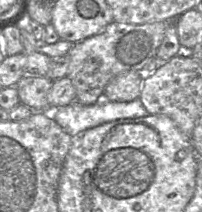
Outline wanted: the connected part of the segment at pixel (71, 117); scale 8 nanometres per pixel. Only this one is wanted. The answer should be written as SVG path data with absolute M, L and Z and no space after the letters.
M103 98L92 105L81 105L79 103L73 102L69 105L62 106L59 108L49 108L47 111L36 111L36 112L50 112L51 117L56 121L56 123L70 136L75 136L78 133L81 133L87 129L96 127L98 125L119 120L119 119L132 119L132 118L141 118L149 115L145 107L143 106L139 98L129 101L129 102L111 102L104 100Z

